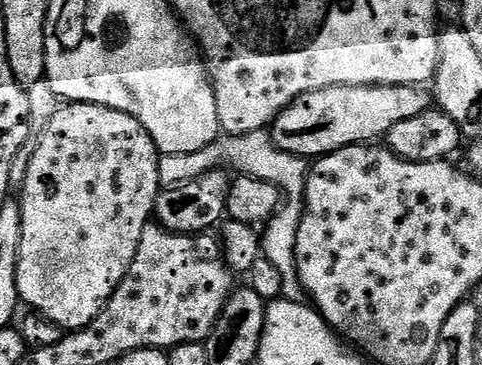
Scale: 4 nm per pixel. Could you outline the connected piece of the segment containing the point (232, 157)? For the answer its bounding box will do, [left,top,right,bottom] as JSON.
[158,130,310,302]

